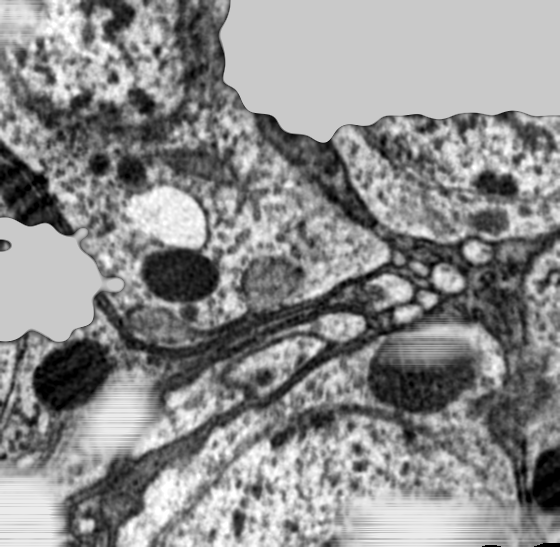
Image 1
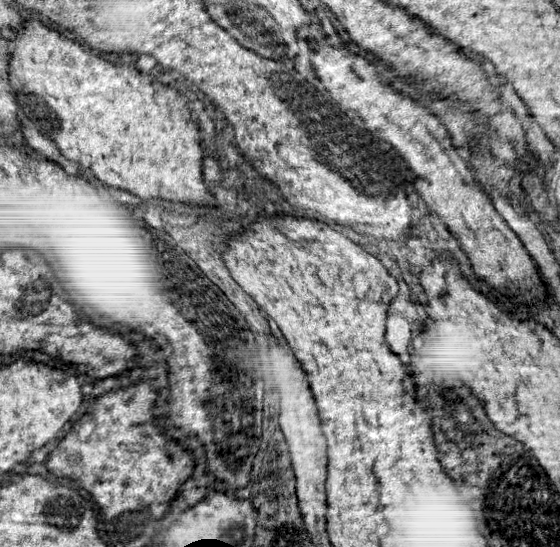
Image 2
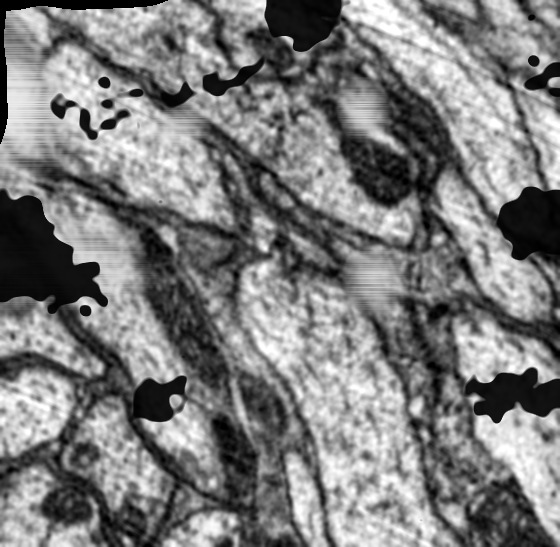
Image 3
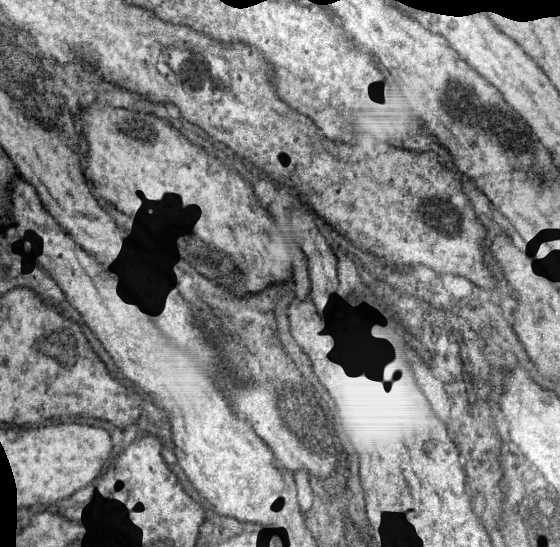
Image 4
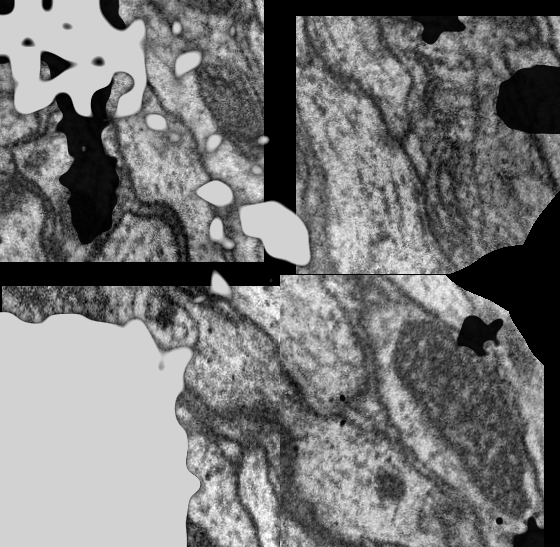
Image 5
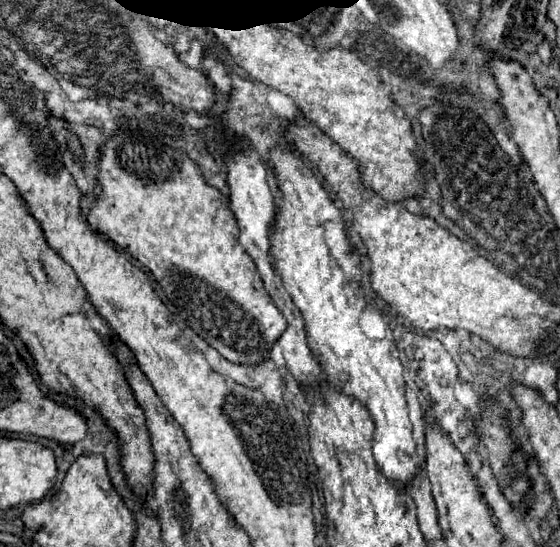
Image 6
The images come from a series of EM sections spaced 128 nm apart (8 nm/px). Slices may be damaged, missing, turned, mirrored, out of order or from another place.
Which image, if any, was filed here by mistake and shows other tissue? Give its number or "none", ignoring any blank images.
1

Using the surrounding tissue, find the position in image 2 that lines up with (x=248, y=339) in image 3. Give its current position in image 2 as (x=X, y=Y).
(x=270, y=326)

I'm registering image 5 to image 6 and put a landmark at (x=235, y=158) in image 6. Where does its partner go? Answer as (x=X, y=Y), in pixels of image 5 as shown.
(x=220, y=399)

